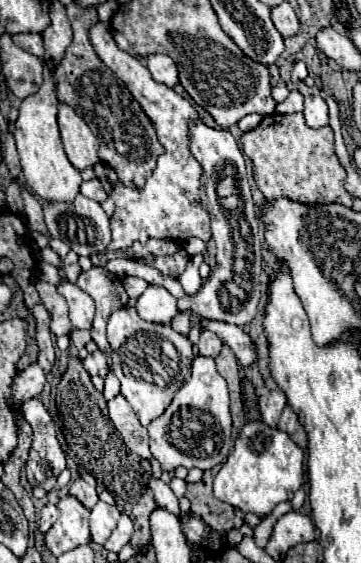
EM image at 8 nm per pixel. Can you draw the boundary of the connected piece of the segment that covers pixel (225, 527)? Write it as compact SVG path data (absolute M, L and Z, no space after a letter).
M205 472L201 482L187 486L185 496L191 500L193 514L201 516L217 532L229 532L231 528L241 528L243 518L235 514L235 508L213 496L211 482L213 482L213 472Z

